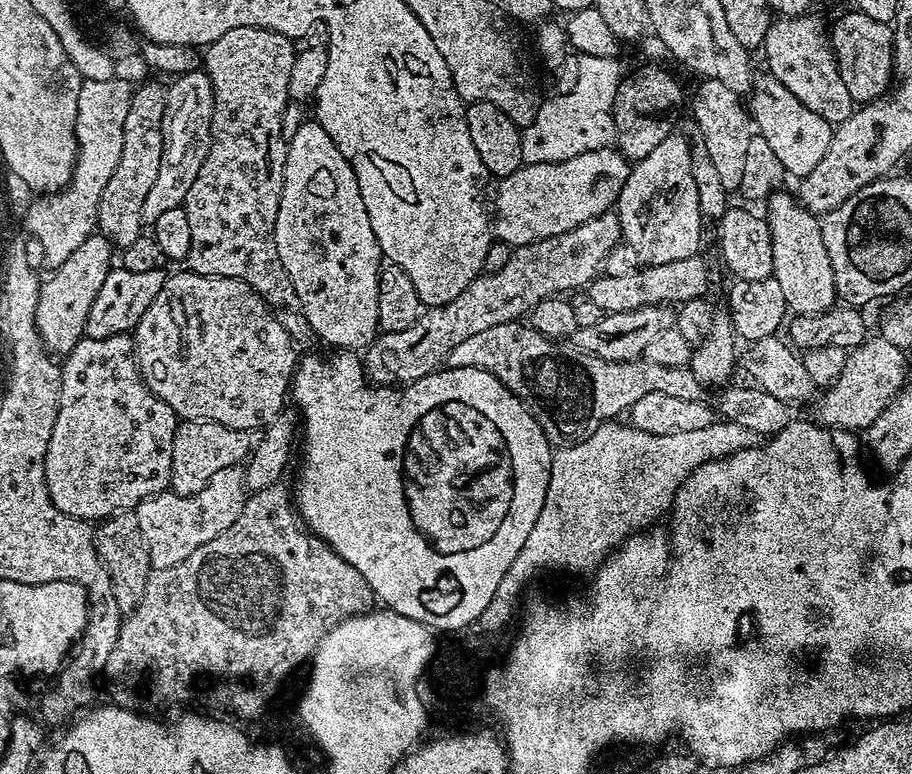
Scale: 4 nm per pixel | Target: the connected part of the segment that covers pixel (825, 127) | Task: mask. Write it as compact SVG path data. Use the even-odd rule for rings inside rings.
M757 73L753 77L748 93L748 109L757 133L774 150L787 175L794 175L795 179L801 180L809 176L826 156L832 141L833 125L809 107L803 106L772 73Z

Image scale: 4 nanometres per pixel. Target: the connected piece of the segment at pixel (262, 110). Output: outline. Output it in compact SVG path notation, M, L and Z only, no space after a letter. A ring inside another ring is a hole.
M242 26L226 30L222 38L207 45L202 56L203 71L208 73L212 87L214 110L210 134L210 150L198 178L186 190L182 207L190 222L190 250L186 268L203 276L225 276L246 282L262 297L276 319L293 341L300 342L310 336L308 319L300 310L300 299L290 282L290 274L278 258L276 245L276 219L284 185L284 163L288 153L288 141L282 138L282 116L290 97L287 86L290 70L298 51L293 37L283 36L269 28Z

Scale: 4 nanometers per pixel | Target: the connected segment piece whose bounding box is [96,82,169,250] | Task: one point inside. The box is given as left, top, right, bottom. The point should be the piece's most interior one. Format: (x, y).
(119, 217)

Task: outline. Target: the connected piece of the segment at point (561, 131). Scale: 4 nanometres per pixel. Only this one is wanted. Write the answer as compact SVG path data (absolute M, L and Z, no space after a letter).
M580 54L576 80L566 94L541 101L534 122L521 131L522 154L527 164L563 164L578 154L609 147L616 131L612 106L622 79L619 59L613 56Z

